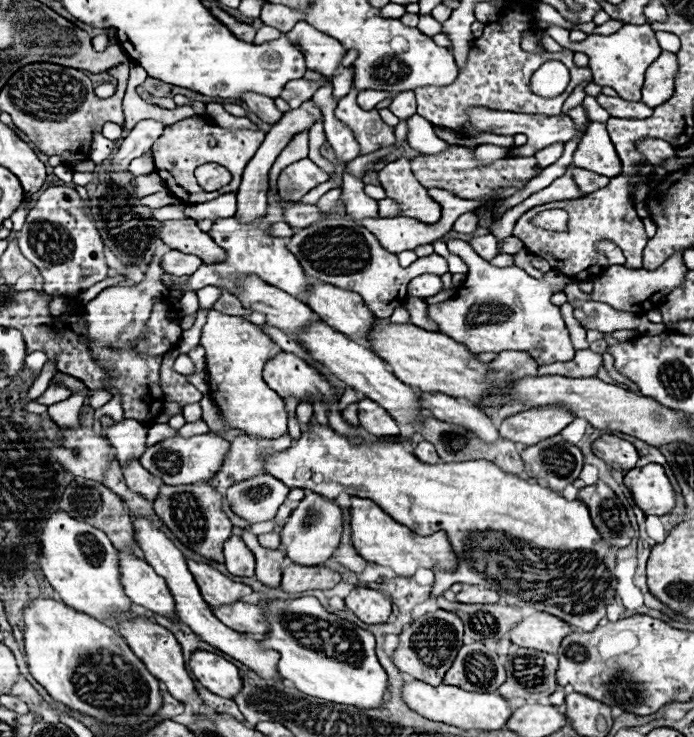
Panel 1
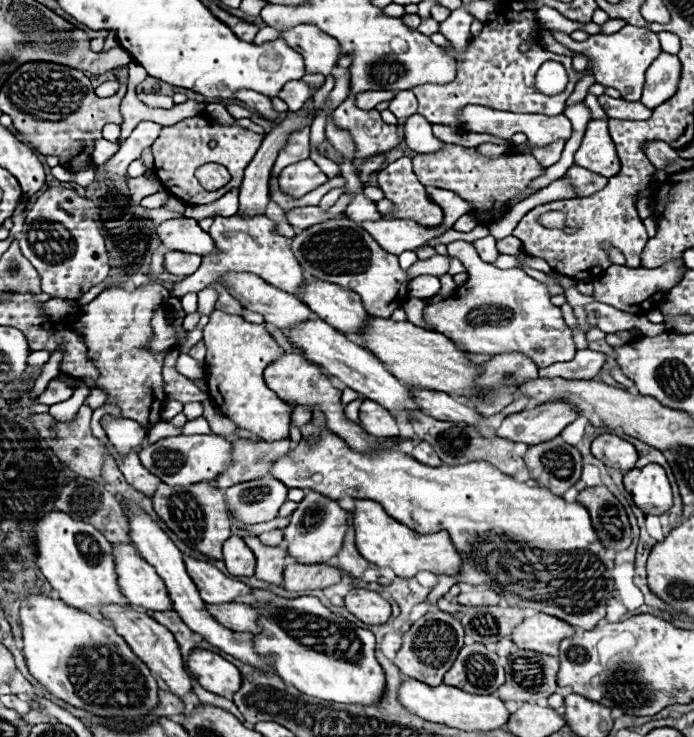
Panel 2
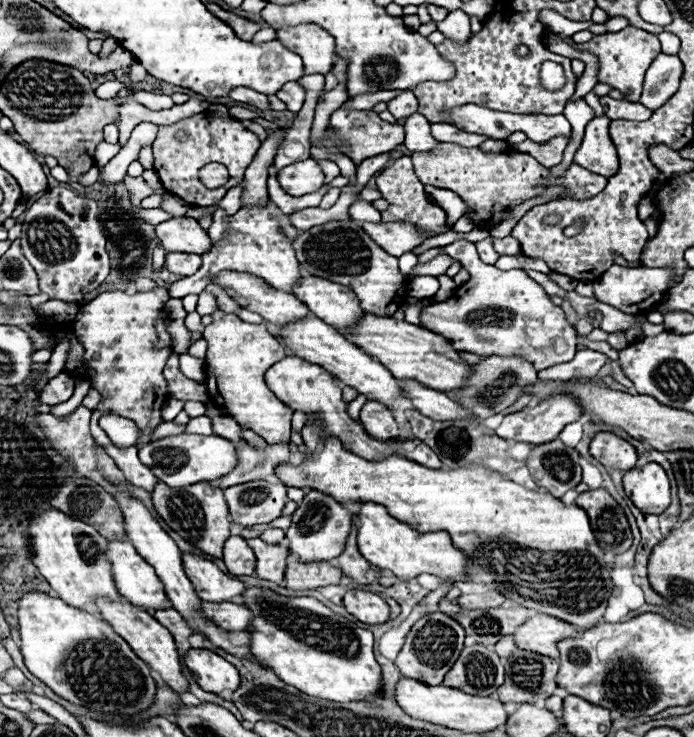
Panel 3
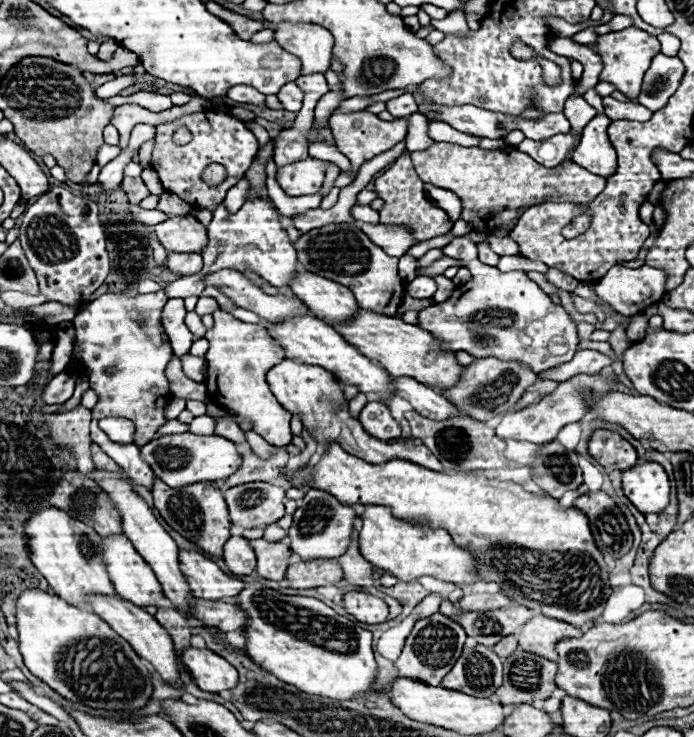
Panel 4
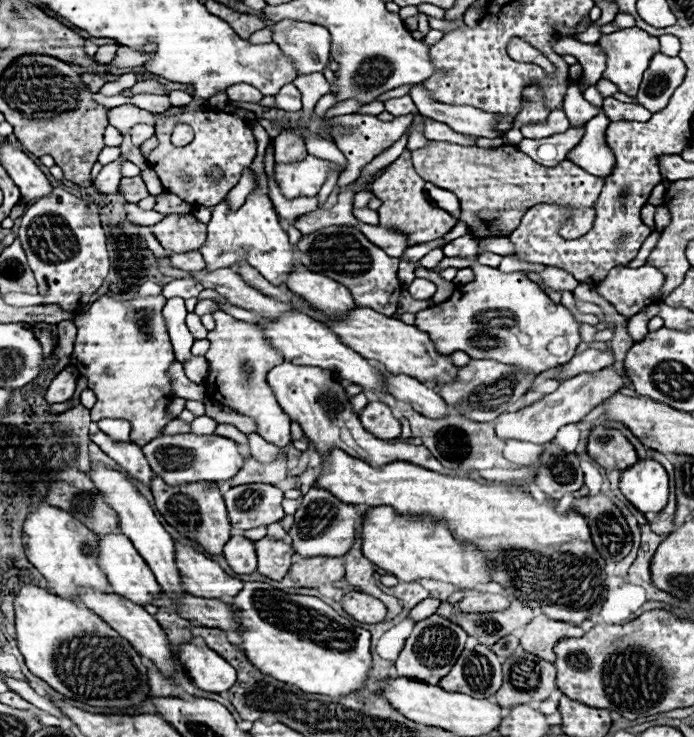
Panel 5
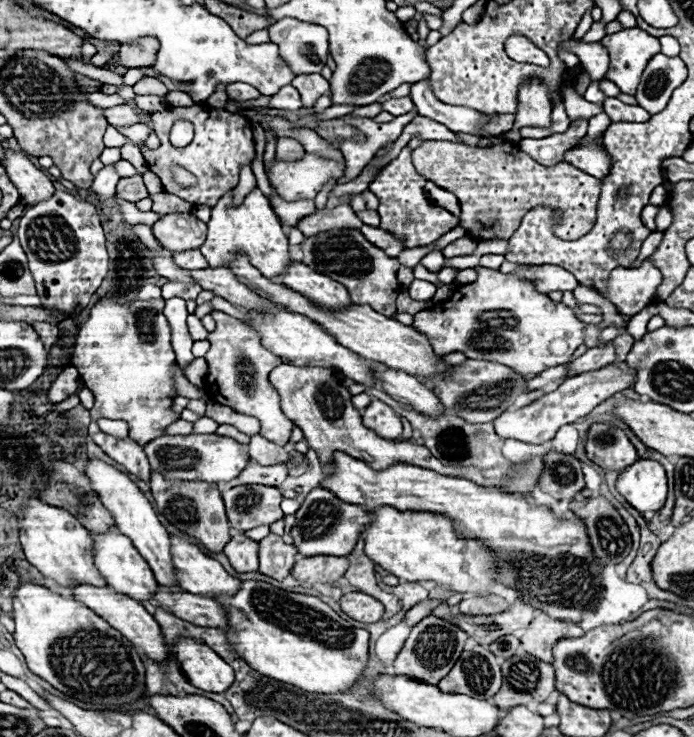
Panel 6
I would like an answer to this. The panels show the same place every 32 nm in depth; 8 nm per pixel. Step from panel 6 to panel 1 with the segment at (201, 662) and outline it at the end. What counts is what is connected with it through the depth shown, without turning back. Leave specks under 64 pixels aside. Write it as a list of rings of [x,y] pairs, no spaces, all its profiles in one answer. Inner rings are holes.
[[[196,650],[190,658],[194,676],[214,694],[222,698],[234,698],[242,690],[242,678],[238,668],[218,654]]]

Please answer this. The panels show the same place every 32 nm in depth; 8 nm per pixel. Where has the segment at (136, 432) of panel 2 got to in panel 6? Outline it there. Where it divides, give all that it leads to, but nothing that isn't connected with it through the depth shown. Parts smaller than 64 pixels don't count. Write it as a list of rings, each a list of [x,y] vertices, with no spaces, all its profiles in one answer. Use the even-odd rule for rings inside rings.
[[[102,418],[98,420],[98,426],[102,432],[114,436],[114,438],[128,438],[128,424],[122,420],[110,420],[110,418]]]

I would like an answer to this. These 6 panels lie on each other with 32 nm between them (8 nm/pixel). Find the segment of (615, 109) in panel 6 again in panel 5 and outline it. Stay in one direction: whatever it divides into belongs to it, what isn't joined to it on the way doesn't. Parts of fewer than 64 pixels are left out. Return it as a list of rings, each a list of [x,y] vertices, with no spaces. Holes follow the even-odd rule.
[[[604,98],[604,114],[612,120],[636,120],[636,122],[648,122],[648,118],[652,116],[652,112],[648,112],[644,106],[640,104],[626,104],[626,102],[618,102],[616,98]]]

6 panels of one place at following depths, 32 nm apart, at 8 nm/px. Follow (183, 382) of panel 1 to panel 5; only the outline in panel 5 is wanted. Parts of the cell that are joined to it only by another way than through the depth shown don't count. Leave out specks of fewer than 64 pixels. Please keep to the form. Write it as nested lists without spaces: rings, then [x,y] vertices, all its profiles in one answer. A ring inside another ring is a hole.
[[[174,360],[168,368],[168,376],[172,380],[172,392],[178,398],[186,398],[186,400],[204,400],[206,398],[206,388],[204,384],[194,384],[192,380],[186,378],[182,364],[178,360]]]

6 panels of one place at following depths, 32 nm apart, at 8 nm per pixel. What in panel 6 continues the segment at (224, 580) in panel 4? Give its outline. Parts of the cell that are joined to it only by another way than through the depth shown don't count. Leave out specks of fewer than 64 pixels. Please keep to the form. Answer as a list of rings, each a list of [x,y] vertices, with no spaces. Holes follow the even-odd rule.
[[[172,536],[172,562],[178,570],[178,584],[182,590],[218,598],[222,594],[234,596],[240,590],[240,580],[232,578],[220,562],[208,558],[198,546]]]

